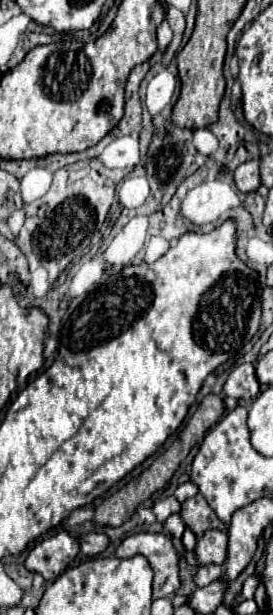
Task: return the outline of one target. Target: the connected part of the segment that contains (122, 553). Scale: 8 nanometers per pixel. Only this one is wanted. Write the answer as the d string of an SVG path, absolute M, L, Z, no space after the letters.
M161 533L129 535L117 547L117 557L129 559L135 555L143 555L155 571L153 599L169 597L169 595L177 593L177 589L181 587L179 555L177 555L177 549L167 535L161 535Z

